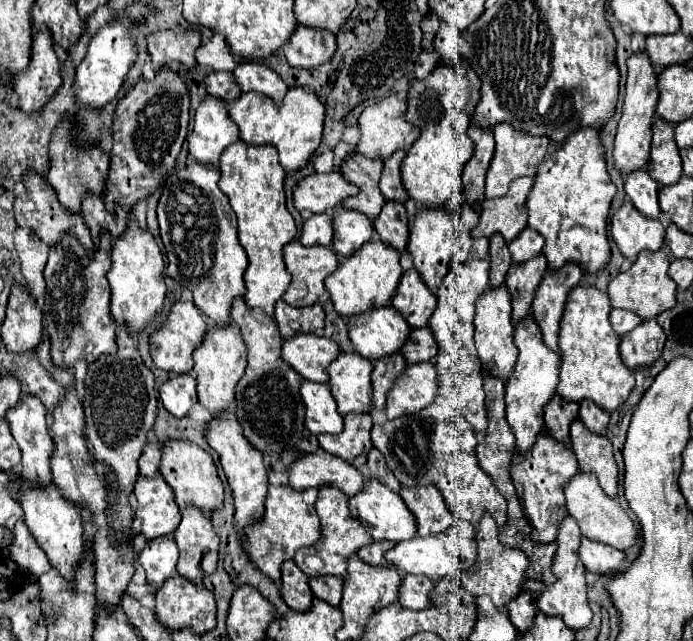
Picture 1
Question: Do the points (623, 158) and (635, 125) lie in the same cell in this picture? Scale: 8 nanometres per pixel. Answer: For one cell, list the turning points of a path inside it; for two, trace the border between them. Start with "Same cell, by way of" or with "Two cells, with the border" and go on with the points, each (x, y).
Same cell, by way of (619, 158)

